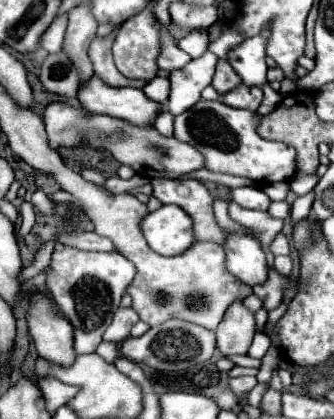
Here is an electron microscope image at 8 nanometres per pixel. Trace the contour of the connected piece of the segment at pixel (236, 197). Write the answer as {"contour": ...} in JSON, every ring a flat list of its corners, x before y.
{"contour":[[237,187,237,189,231,189,231,199,245,207,245,209,259,209,259,211,267,211,269,209,269,197,257,189,257,187]]}

